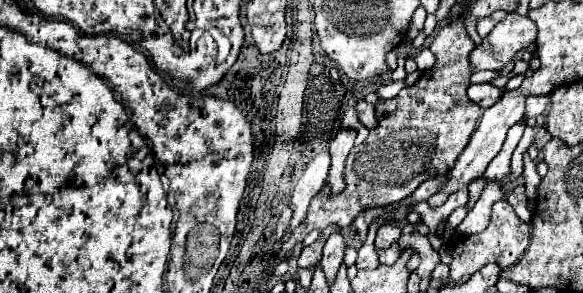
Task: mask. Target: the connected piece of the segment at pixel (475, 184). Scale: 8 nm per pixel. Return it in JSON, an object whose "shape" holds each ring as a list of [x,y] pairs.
{"shape":[[[476,178],[476,180],[472,180],[470,182],[470,202],[468,202],[468,206],[474,206],[476,204],[476,200],[480,198],[480,194],[482,194],[482,190],[484,190],[484,186],[486,186],[486,178]]]}

